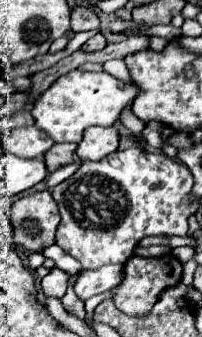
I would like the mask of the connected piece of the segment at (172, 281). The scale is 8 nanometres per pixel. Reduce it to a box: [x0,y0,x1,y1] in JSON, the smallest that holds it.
[115,254,181,318]

